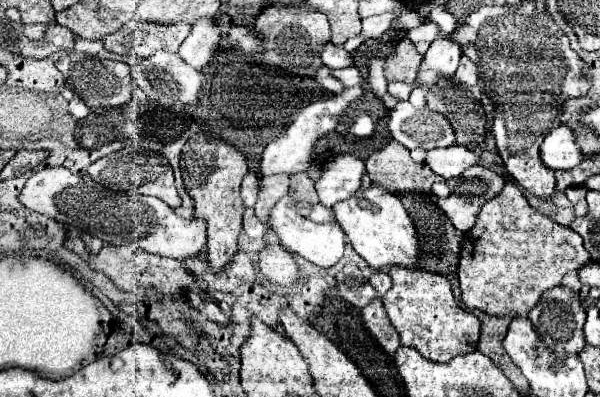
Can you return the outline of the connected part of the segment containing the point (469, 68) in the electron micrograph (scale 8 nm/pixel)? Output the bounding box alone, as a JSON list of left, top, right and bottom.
[456,56,478,86]

